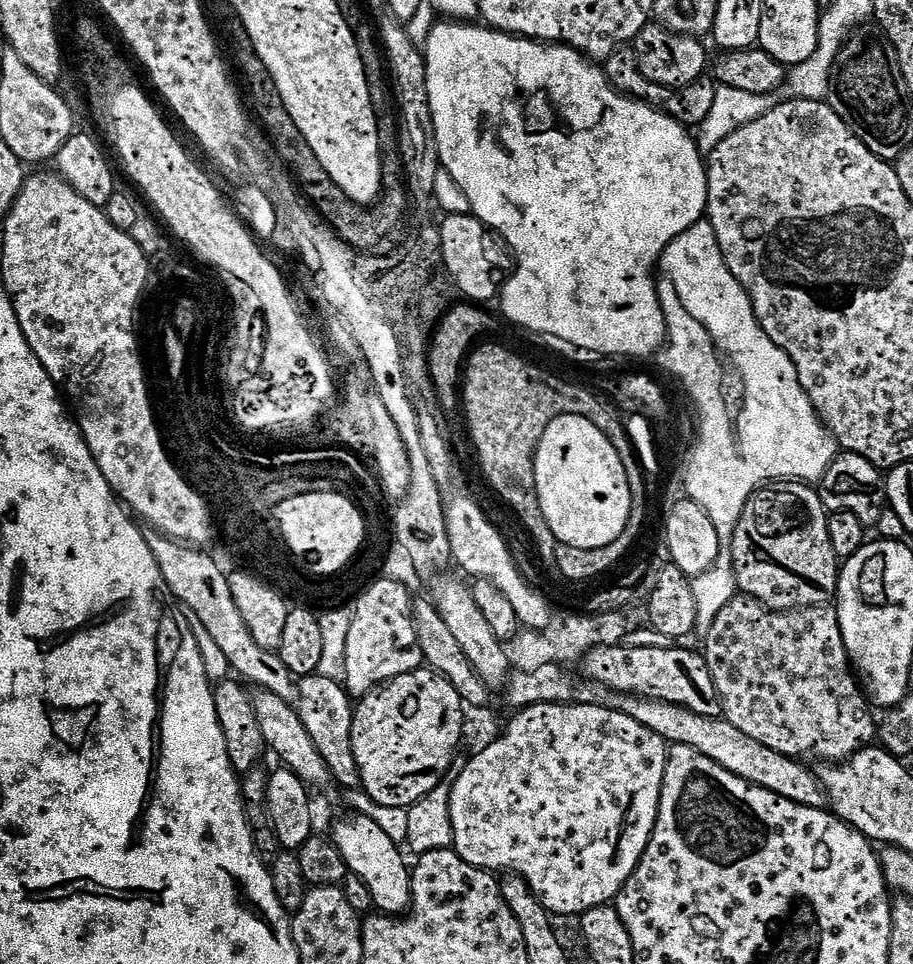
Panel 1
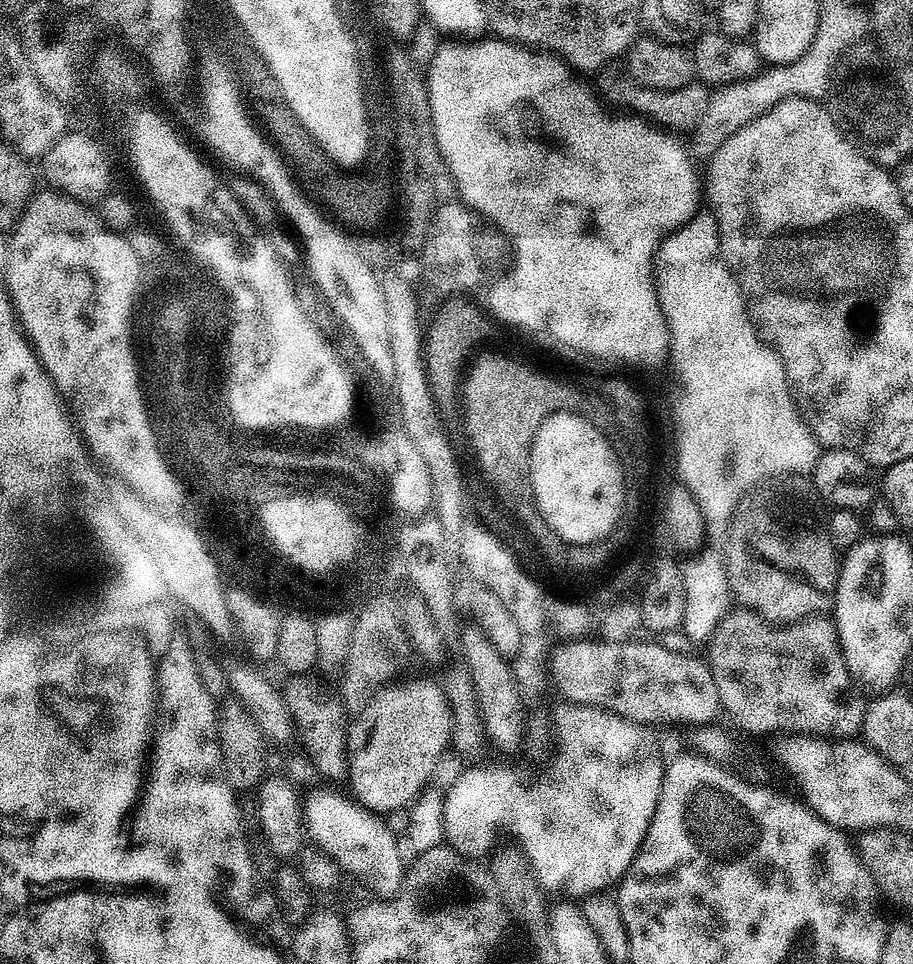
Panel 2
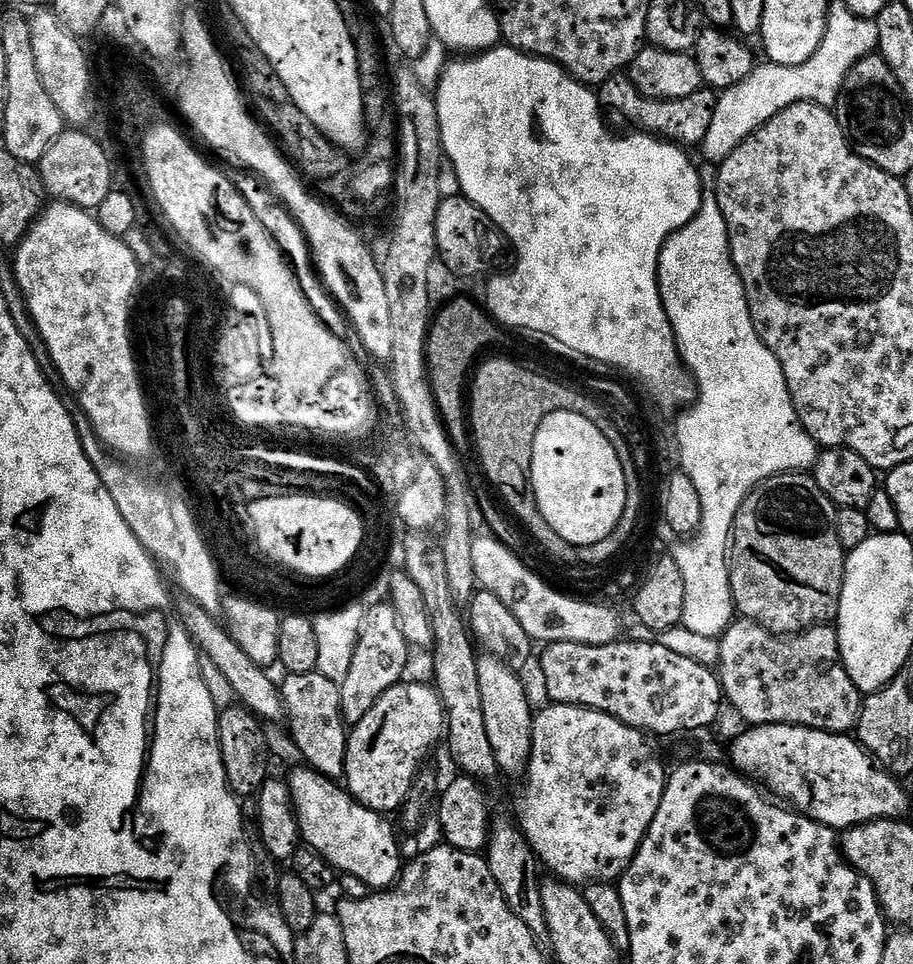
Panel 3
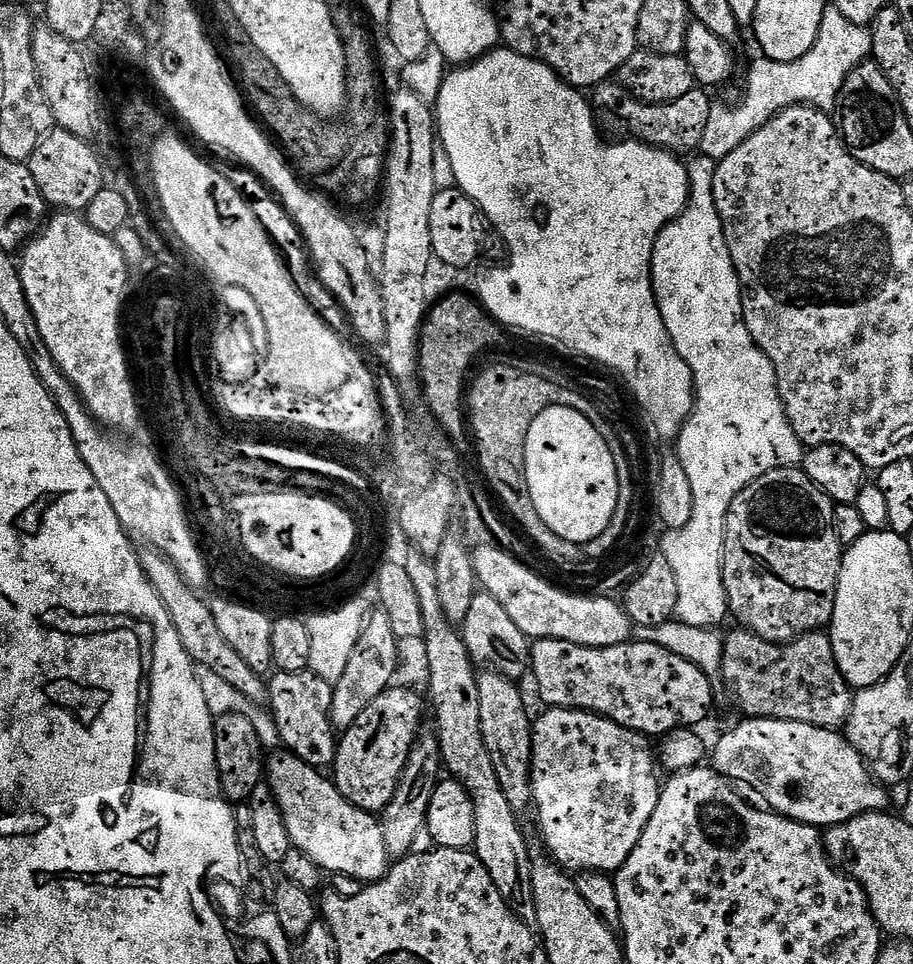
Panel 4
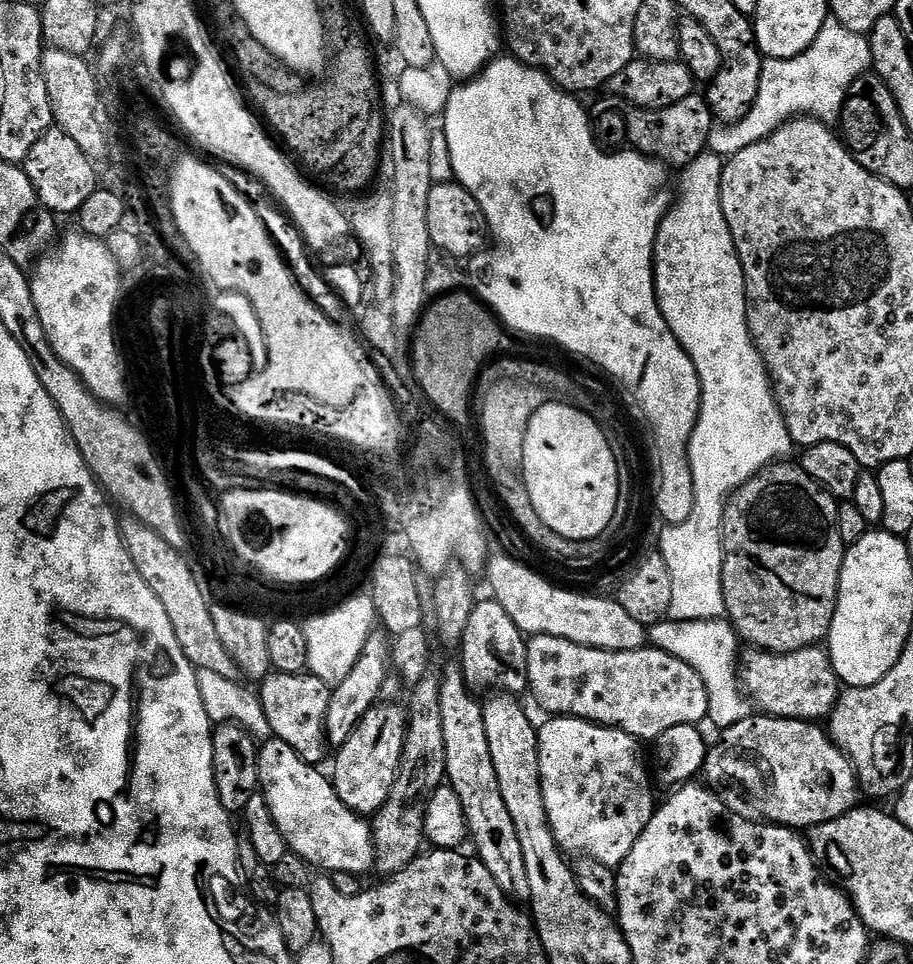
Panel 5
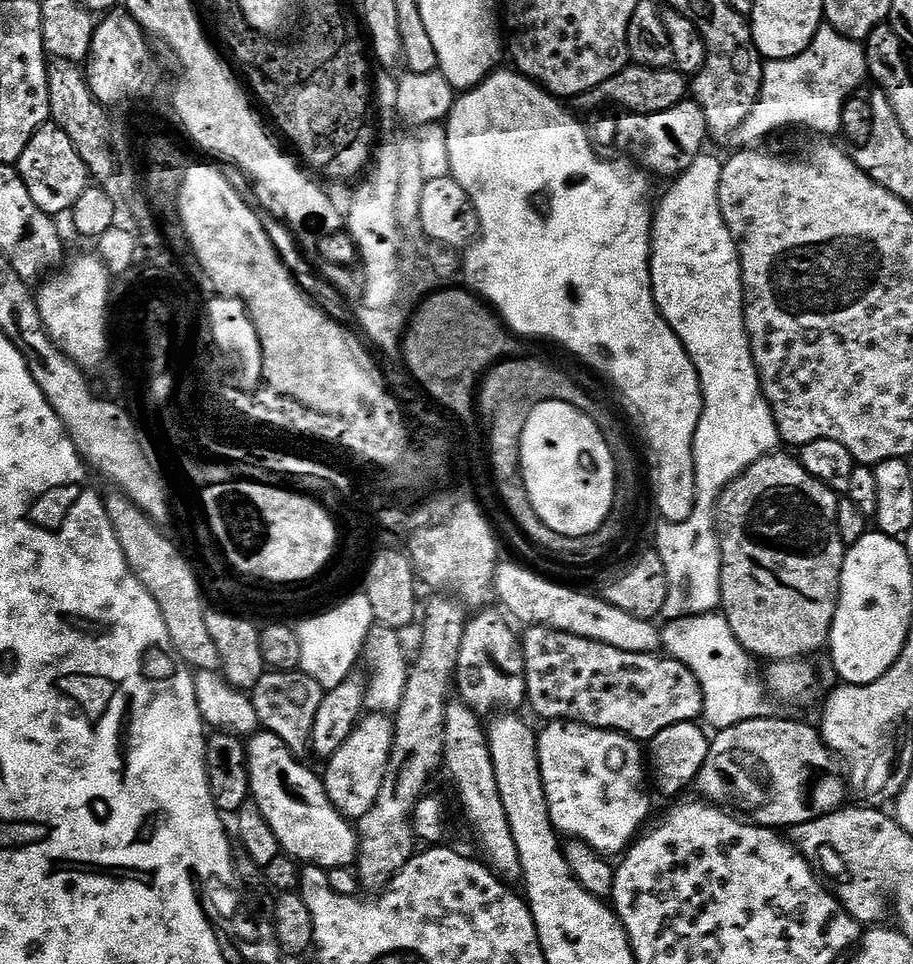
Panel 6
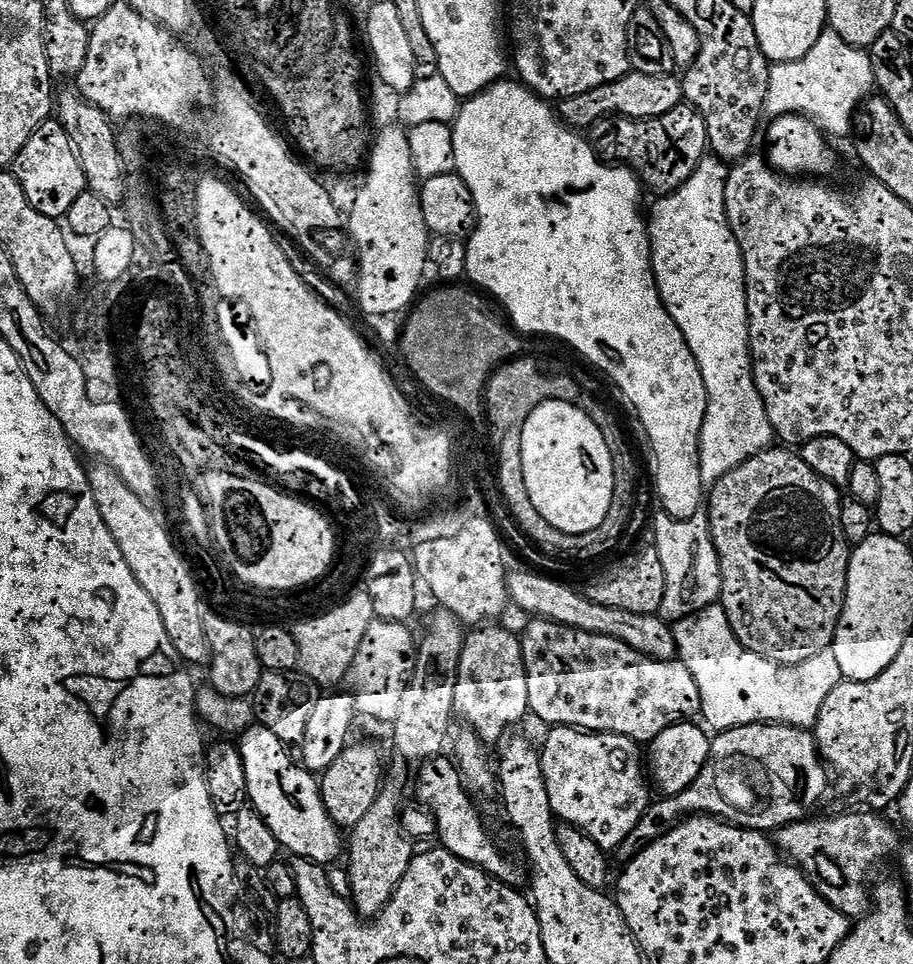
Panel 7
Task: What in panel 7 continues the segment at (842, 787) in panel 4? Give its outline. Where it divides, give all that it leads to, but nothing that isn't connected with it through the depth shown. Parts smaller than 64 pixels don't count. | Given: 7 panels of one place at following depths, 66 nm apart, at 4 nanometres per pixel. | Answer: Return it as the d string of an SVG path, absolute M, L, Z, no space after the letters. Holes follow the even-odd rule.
M751 724L731 728L729 732L719 733L712 740L706 766L687 790L676 796L660 798L657 804L656 801L649 803L638 826L634 826L631 834L620 843L618 855L621 856L621 861L631 860L644 847L653 844L668 829L675 827L677 822L693 814L714 816L717 820L726 820L739 828L753 828L756 832L771 833L775 829L805 819L804 804L812 808L828 792L827 771L829 772L829 769L816 747L816 737L807 728L795 728L789 724Z

